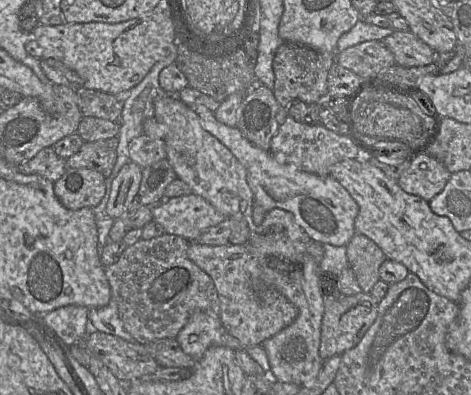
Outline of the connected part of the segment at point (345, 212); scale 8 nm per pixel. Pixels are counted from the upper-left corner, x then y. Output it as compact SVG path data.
M197 106L195 112L204 130L226 146L247 170L248 184L253 192L252 218L256 225L263 223L267 213L274 208L291 212L296 222L315 241L335 246L347 246L356 234L355 220L359 206L349 192L332 176L319 176L299 170L294 165L279 163L270 151L251 143L237 127L219 122L214 112Z

